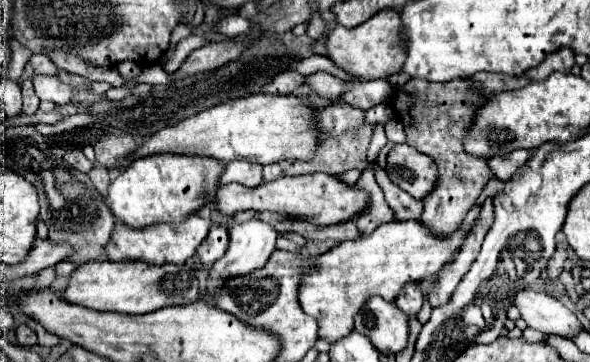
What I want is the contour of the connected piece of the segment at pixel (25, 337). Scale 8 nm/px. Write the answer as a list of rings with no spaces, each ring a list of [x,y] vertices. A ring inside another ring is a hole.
[[[21,324],[21,326],[17,326],[17,342],[21,346],[35,346],[37,344],[37,334],[29,326]]]

